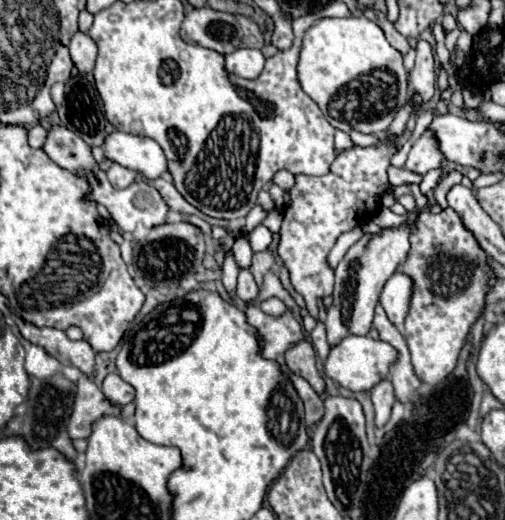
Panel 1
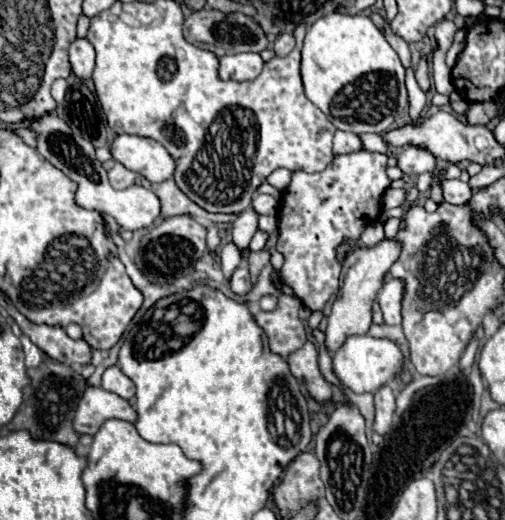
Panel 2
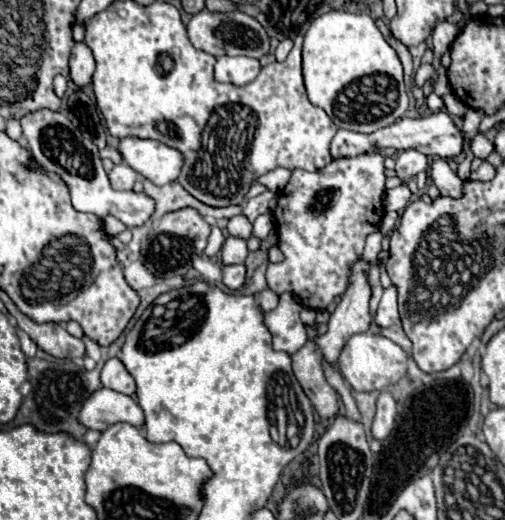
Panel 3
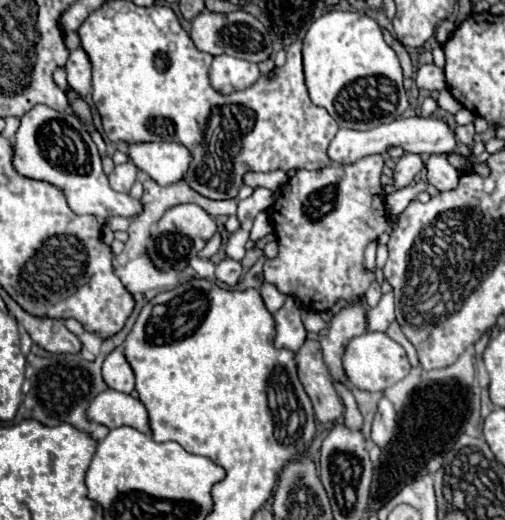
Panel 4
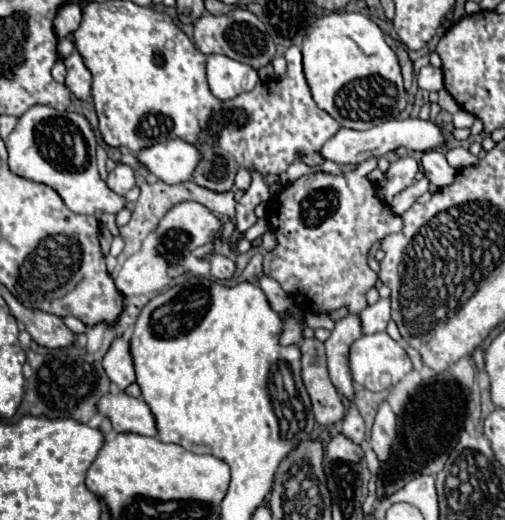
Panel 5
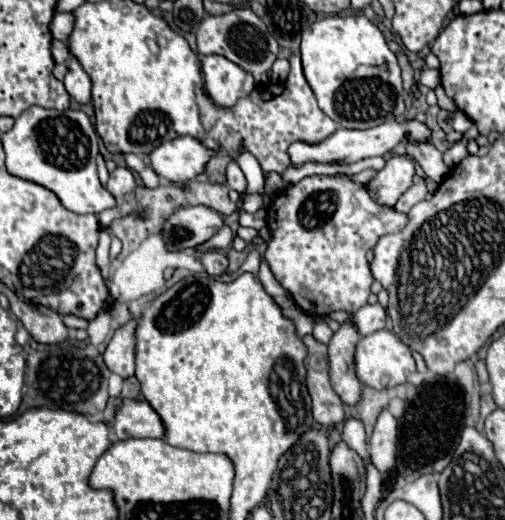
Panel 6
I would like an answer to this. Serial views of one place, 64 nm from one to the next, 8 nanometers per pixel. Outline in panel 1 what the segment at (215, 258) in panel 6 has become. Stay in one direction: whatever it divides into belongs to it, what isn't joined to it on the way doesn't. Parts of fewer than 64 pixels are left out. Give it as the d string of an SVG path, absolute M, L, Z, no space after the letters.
M240 270L238 290L236 290L238 298L240 298L240 300L246 300L246 302L252 302L252 300L258 296L258 292L260 292L260 288L258 288L258 284L254 282L250 270Z

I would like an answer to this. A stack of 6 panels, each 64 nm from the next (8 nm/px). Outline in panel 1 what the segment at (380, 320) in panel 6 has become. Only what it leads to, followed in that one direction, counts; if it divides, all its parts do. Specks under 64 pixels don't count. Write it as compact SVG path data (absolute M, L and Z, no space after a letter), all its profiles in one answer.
M396 272L382 288L380 294L380 304L384 306L388 318L402 328L404 326L404 318L408 314L410 308L410 298L412 298L412 288L414 288L414 280L408 274Z

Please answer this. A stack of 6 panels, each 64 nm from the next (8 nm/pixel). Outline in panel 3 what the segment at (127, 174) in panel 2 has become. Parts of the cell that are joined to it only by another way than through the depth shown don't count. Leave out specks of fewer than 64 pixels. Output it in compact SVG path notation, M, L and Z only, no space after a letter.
M122 162L110 170L108 178L110 178L110 184L114 190L132 190L138 174L132 168L128 168L128 164Z

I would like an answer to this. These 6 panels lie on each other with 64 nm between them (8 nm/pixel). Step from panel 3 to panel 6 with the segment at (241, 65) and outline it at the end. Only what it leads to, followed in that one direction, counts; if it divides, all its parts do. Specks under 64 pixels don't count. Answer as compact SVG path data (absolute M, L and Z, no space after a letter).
M204 56L202 74L208 96L226 108L254 90L254 76L224 56Z

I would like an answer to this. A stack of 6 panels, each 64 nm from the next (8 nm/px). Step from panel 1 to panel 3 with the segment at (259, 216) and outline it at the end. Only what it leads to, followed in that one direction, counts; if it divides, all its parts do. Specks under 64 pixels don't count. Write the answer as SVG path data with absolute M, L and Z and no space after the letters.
M240 214L240 216L234 216L232 220L228 220L228 232L236 238L242 238L242 240L248 240L252 236L252 222Z

